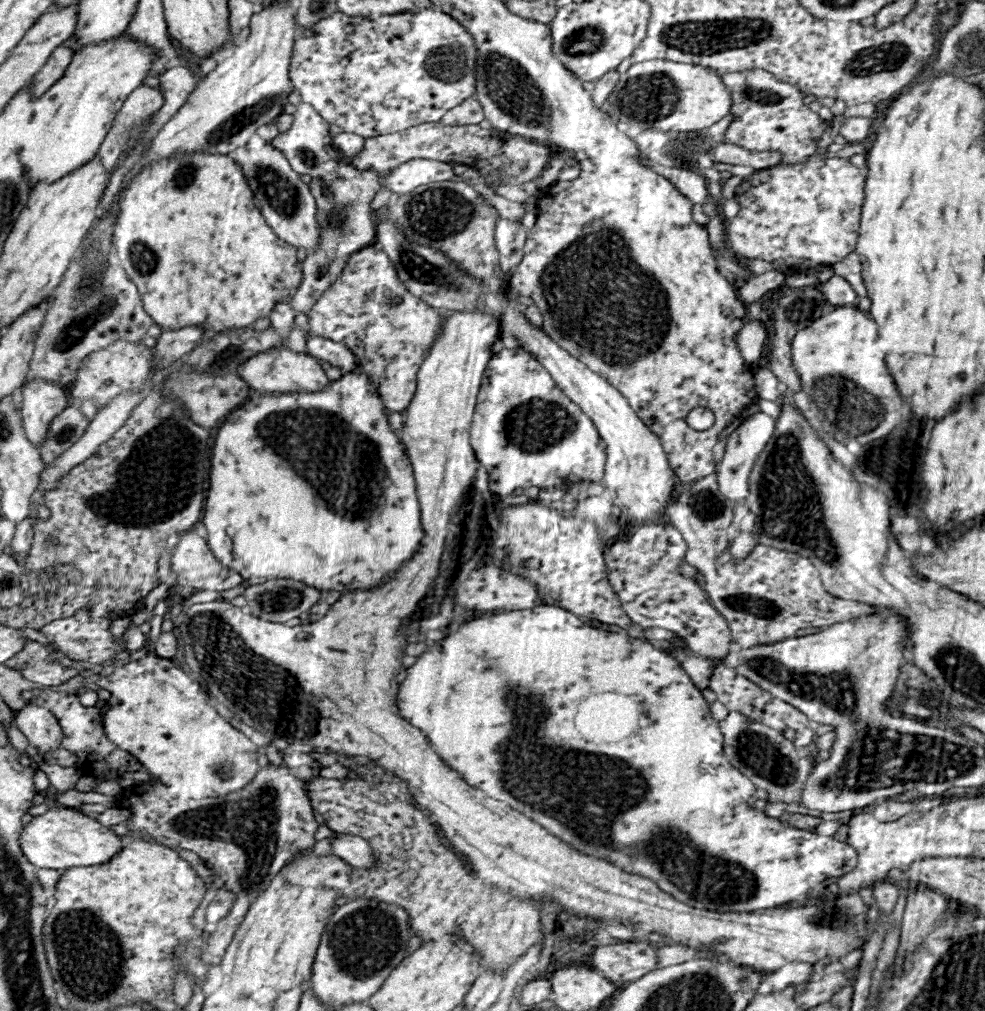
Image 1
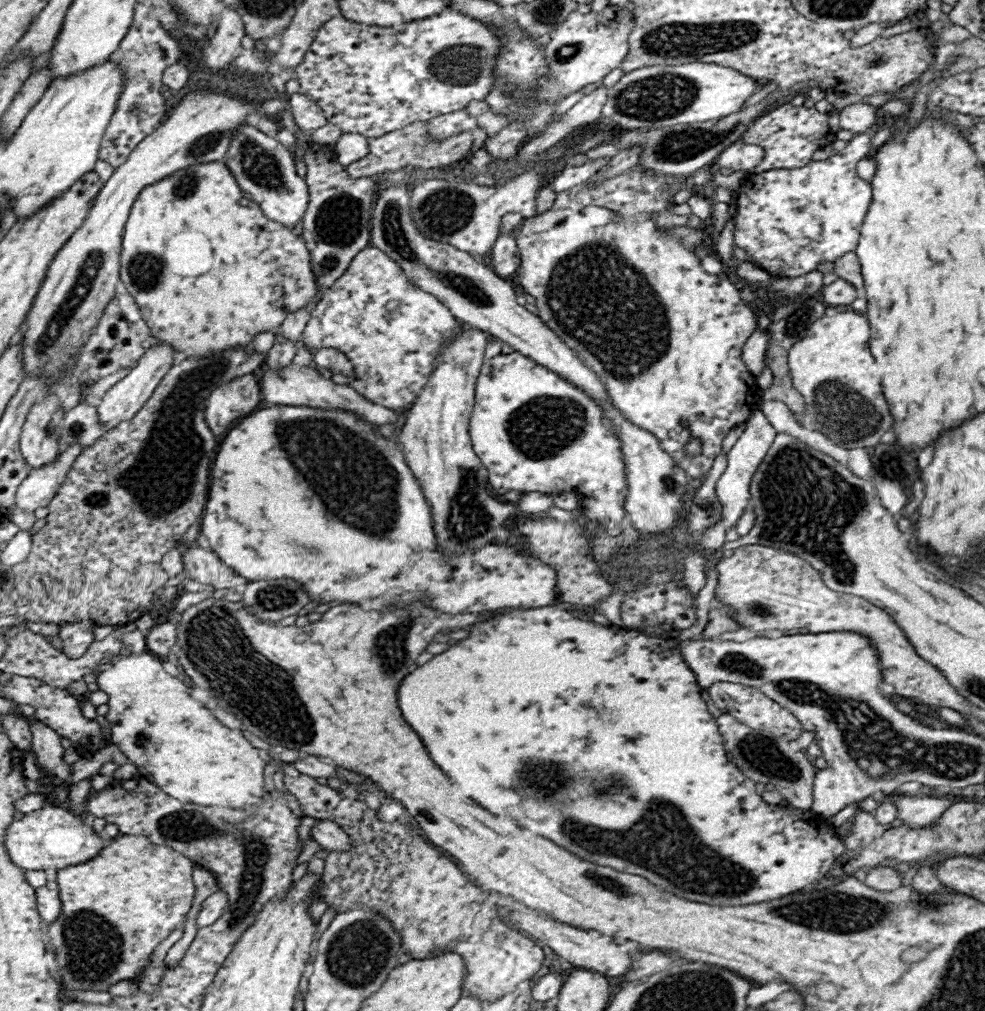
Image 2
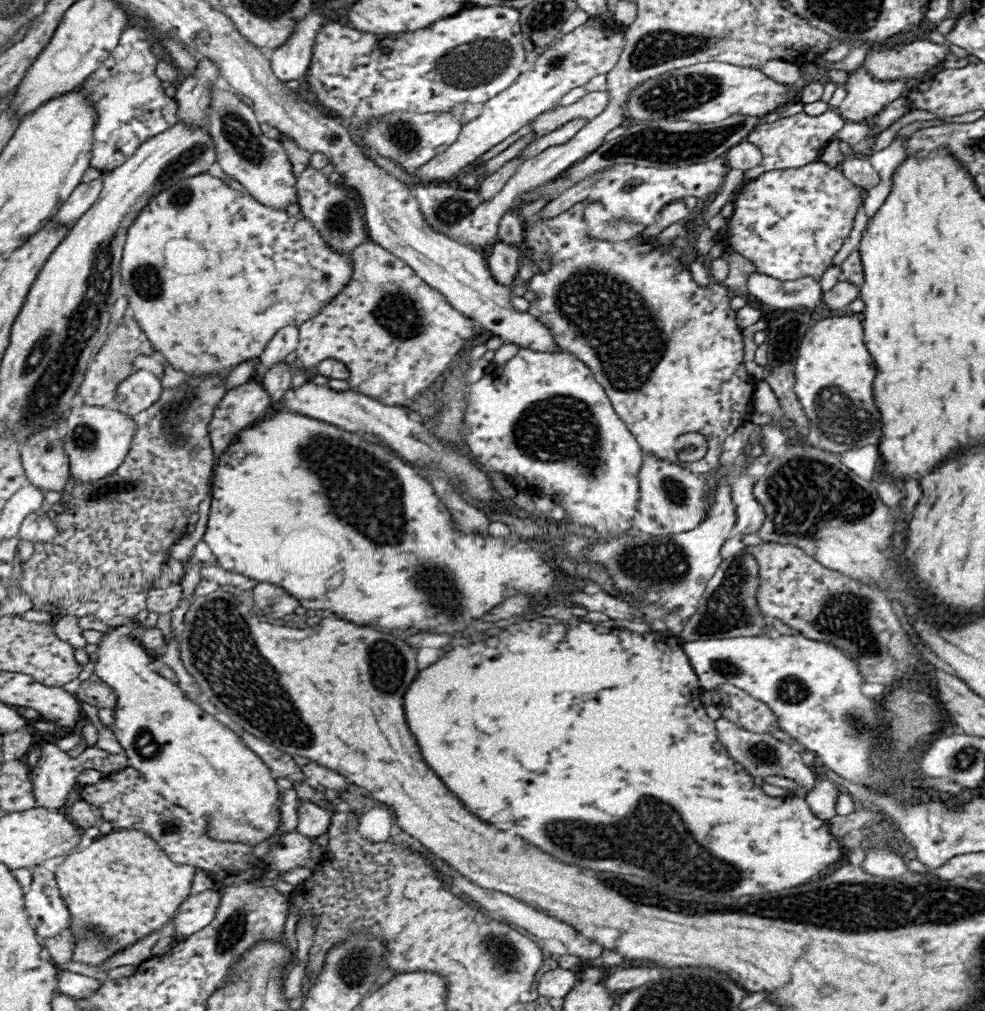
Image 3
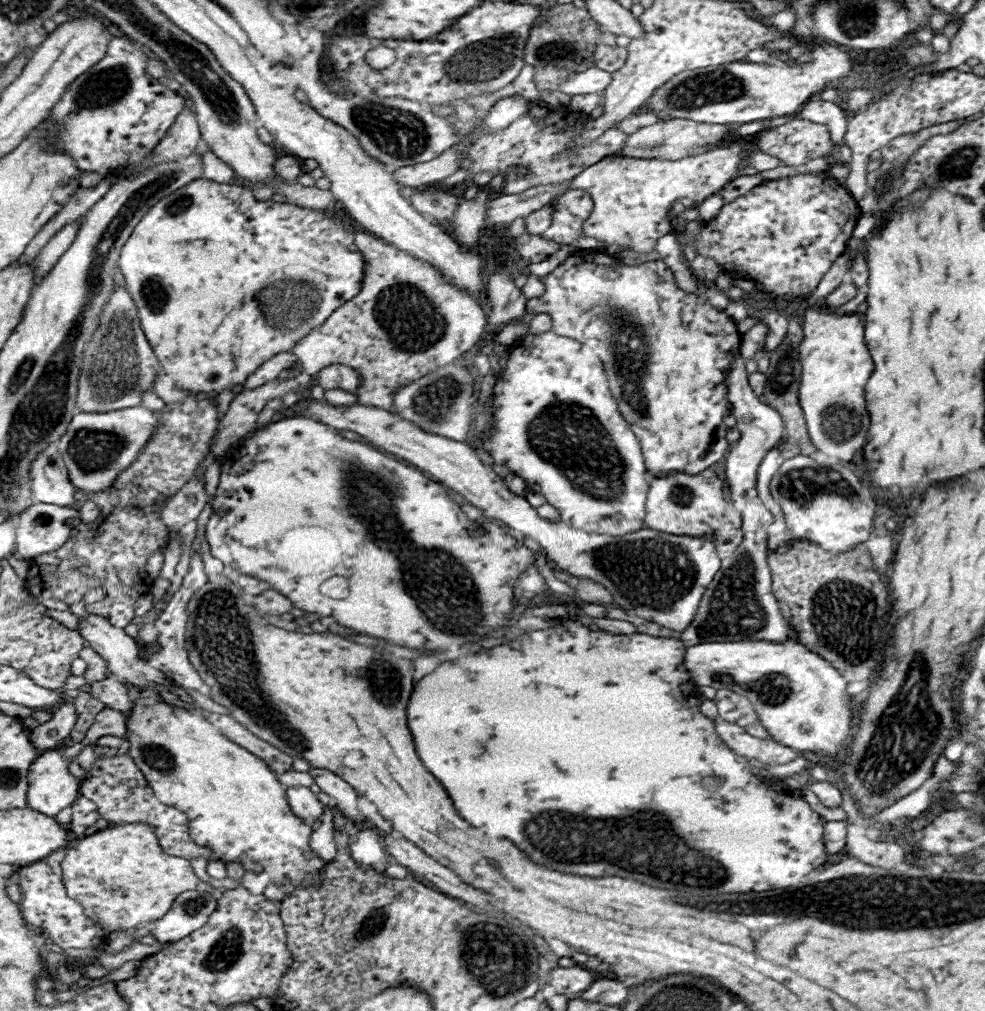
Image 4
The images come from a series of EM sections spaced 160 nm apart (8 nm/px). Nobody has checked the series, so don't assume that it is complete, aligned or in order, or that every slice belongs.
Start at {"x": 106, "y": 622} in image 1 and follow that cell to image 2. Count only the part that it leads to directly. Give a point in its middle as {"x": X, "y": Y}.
{"x": 77, "y": 638}

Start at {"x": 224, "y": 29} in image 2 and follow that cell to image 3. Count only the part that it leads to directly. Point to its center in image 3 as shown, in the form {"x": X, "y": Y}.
{"x": 194, "y": 97}

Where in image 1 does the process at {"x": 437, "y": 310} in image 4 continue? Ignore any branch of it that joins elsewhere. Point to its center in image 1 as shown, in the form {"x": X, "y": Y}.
{"x": 367, "y": 309}

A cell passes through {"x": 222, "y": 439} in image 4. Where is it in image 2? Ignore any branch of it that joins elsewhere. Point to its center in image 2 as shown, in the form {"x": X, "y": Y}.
{"x": 236, "y": 399}

